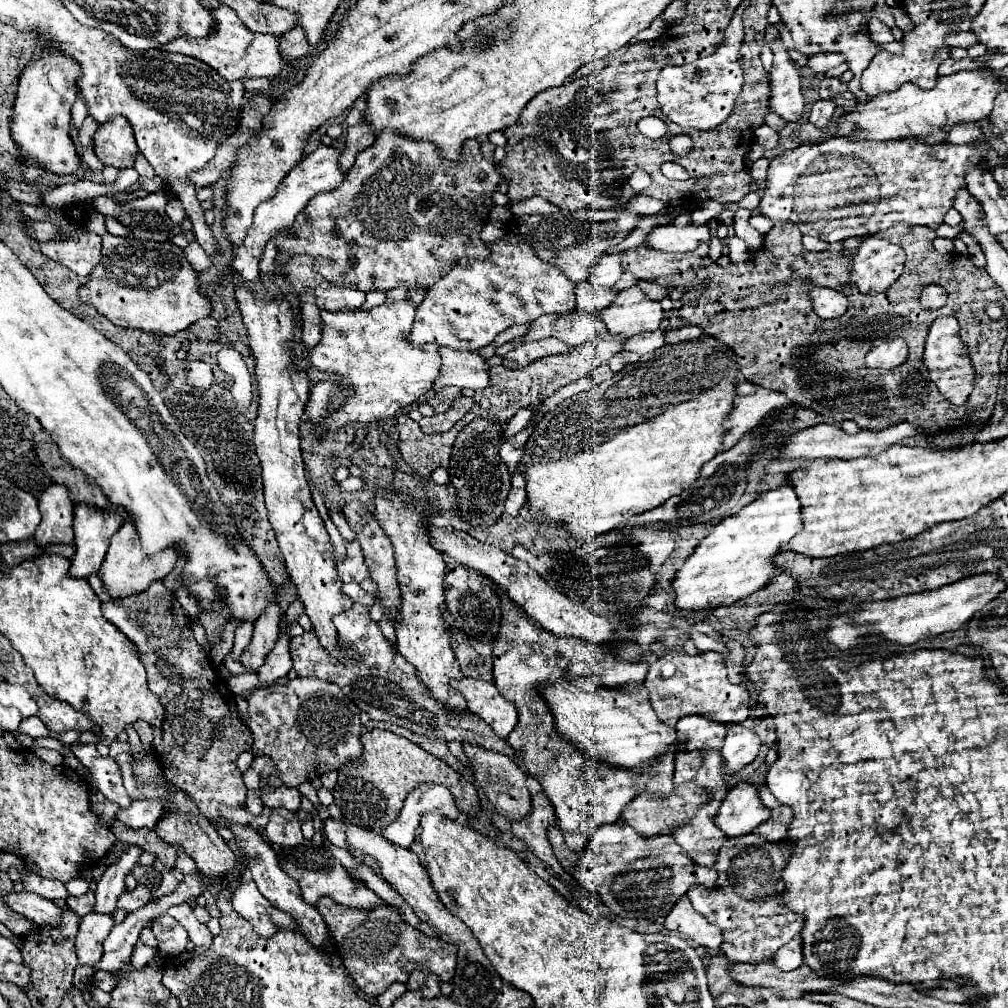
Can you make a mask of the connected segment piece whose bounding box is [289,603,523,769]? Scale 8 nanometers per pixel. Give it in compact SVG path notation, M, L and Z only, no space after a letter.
M355 603L349 611L337 615L337 631L339 631L339 645L355 649L361 659L359 661L343 661L331 657L319 643L317 635L313 631L307 631L289 643L289 653L293 659L293 669L297 671L299 677L317 677L323 681L337 683L345 695L353 699L353 703L365 711L373 721L387 721L387 723L397 723L401 727L411 729L413 733L427 735L433 739L443 739L443 741L469 741L475 745L483 745L485 749L499 751L507 757L511 757L521 769L523 763L515 757L513 749L509 743L501 737L497 737L477 715L463 711L459 717L455 713L451 715L441 703L429 697L429 691L421 687L421 681L417 677L417 671L413 665L409 665L393 647L391 643L383 637L381 629L377 623L371 621L369 609Z

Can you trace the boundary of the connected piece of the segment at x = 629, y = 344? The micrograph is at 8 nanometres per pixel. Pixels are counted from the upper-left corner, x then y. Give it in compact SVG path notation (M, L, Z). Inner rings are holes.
M653 331L653 333L642 333L628 338L623 347L627 351L645 355L645 353L651 353L651 351L663 347L663 345L665 345L663 331Z

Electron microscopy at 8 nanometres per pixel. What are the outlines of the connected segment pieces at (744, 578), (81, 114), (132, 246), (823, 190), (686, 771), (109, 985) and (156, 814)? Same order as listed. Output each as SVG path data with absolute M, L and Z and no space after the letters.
M789 483L755 499L739 513L725 517L675 573L671 583L675 591L675 607L685 611L717 609L759 591L777 571L773 557L781 551L781 545L799 531L801 507Z
M77 95L77 101L75 101L73 107L71 107L71 115L73 115L73 125L75 125L77 129L81 129L81 123L83 123L83 119L87 117L87 105L85 105L85 101L83 101L81 95Z
M109 233L103 235L99 263L87 283L79 287L79 301L95 307L117 327L161 335L175 335L211 313L211 303L199 293L195 269L185 259L183 249L169 241L141 241Z
M835 137L823 143L801 145L775 157L767 171L765 195L759 205L759 213L773 221L789 221L799 227L803 235L819 237L827 243L845 241L847 237L867 237L895 223L925 225L937 229L943 223L945 213L953 207L955 193L965 185L965 169L979 165L985 145L953 145L943 143L937 147L921 141L885 141L885 143L861 143L847 137Z
M681 751L675 755L675 783L681 785L685 781L693 781L697 769L701 767L701 753L699 751Z
M97 971L97 975L93 975L93 981L103 991L113 991L113 985L117 985L117 977L113 977L111 973L105 973L105 971Z
M163 799L133 801L129 809L121 809L117 813L117 819L131 829L141 829L141 827L155 829L157 821L165 815L165 811L167 811L167 805Z

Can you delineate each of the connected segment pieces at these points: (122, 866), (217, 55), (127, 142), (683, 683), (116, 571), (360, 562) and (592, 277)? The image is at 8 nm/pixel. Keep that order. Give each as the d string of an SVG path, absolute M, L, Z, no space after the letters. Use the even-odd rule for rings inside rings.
M133 845L129 851L125 851L125 855L119 857L117 865L107 867L107 871L103 873L103 877L97 883L97 891L95 891L95 913L113 913L117 907L117 897L125 891L125 877L131 871L131 867L137 863L137 859L141 857L141 851L137 845Z
M225 5L213 9L213 19L217 21L217 29L209 37L201 37L201 39L177 37L177 39L169 41L163 49L171 51L171 53L181 53L181 55L189 55L193 59L205 61L211 69L215 69L227 81L235 81L235 79L241 79L241 77L275 79L275 77L285 75L289 63L279 53L279 37L251 33L239 21L239 17L233 13L233 9L229 9Z
M113 117L113 121L99 125L93 135L93 151L103 165L117 169L133 167L139 149L129 121L125 121L125 117Z
M667 653L665 657L655 659L649 665L649 673L643 683L651 691L651 705L663 723L675 723L681 717L687 715L703 715L709 717L717 723L745 723L753 719L753 705L749 703L749 693L741 685L733 685L727 679L727 669L725 669L725 659L721 653L701 653L701 655L687 655L687 653Z
M125 521L121 525L121 529L111 537L111 545L107 549L105 561L97 573L99 573L99 579L103 581L107 595L111 599L123 599L123 597L145 591L157 579L165 579L171 573L171 569L175 567L177 557L179 555L173 549L165 549L165 551L157 553L155 557L145 557L141 551L141 543L139 543L135 525L131 525L131 521Z
M351 541L347 543L347 555L345 559L337 565L337 571L341 573L341 581L355 581L355 583L361 583L363 579L369 577L369 569L365 565L365 559L363 559L363 551L361 551L361 545L359 541Z
M613 253L613 255L605 255L601 257L589 271L587 281L595 287L611 287L621 275L621 255L623 253Z

